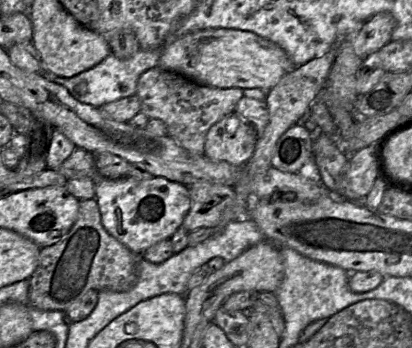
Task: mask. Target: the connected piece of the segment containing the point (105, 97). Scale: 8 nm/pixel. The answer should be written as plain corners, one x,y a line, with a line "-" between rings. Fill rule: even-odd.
161,45
152,50
139,49
139,51
137,51
132,57
128,59
119,59
110,53
100,63
86,71
79,73
78,75
73,77
49,75
49,79
54,81
54,83
65,87
70,95
77,101
84,104
89,104
96,108
100,108
106,103
136,94
139,77
145,71
158,66
163,50
164,45
-
82,81
85,81
88,86
88,90
85,94
80,94
76,91
77,84

